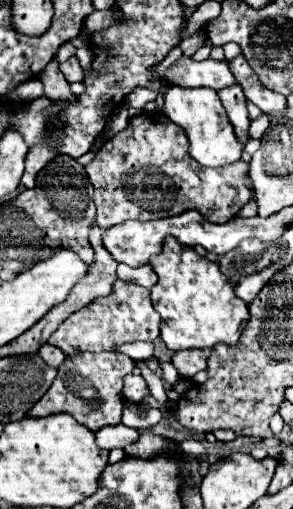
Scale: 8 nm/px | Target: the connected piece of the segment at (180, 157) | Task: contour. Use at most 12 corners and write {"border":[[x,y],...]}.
{"border":[[164,112],[84,166],[100,228],[254,198],[248,164],[204,168]]}

